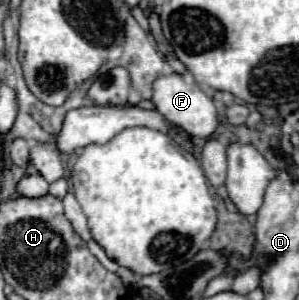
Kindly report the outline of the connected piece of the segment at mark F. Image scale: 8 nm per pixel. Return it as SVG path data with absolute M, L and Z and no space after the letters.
M170 73L170 75L164 75L164 77L156 79L154 81L154 97L152 97L152 103L156 105L156 109L170 123L182 127L192 137L210 139L212 133L216 133L216 129L218 129L218 115L216 115L214 101L192 79L188 79L188 77Z

